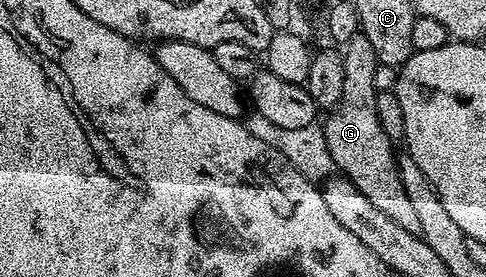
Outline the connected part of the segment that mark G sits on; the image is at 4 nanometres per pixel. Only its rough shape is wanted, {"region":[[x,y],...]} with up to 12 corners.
{"region":[[343,46],[343,98],[323,120],[333,167],[420,236],[394,141],[375,114],[375,50]]}

